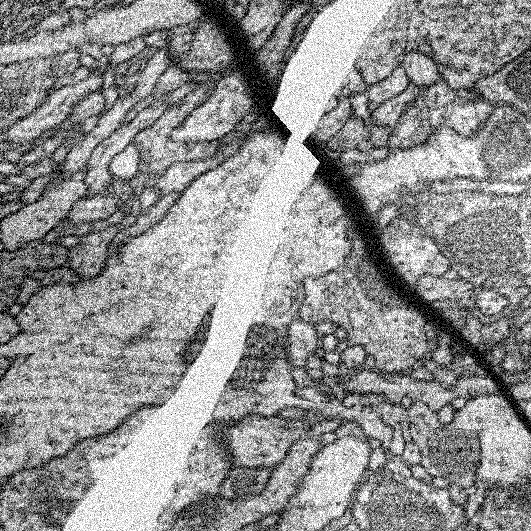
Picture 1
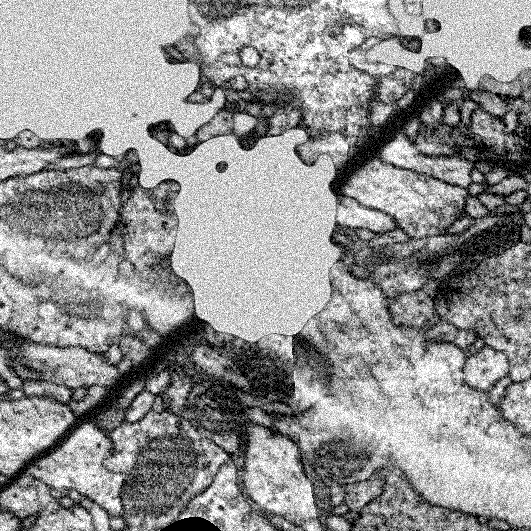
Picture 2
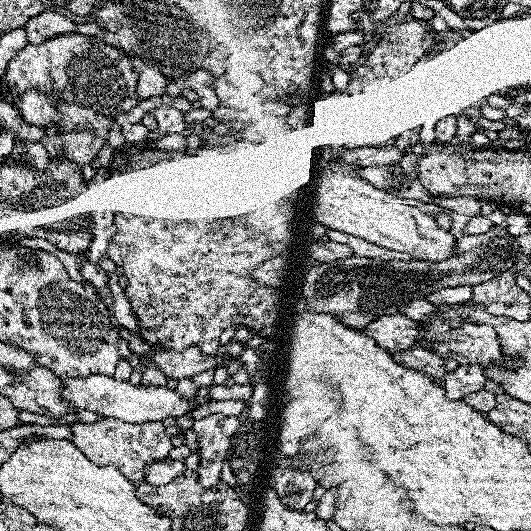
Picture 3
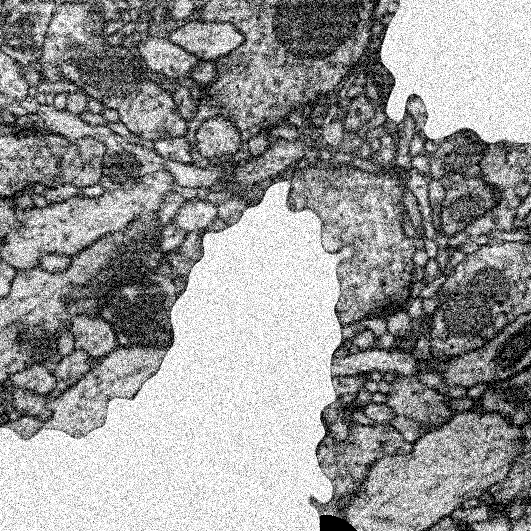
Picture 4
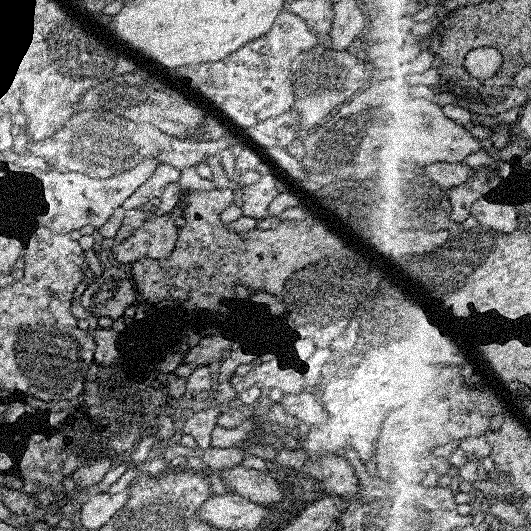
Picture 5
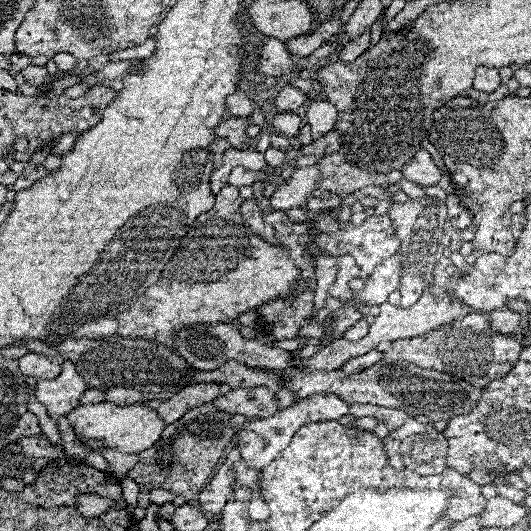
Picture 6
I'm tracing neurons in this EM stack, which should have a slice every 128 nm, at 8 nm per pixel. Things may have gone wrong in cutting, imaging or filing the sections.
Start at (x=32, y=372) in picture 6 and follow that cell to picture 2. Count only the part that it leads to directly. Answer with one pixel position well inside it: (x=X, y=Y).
(x=481, y=370)

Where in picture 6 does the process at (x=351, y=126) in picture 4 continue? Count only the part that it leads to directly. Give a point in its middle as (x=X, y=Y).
(x=299, y=192)

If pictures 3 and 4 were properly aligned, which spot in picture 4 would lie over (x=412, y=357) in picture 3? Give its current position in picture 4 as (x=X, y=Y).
(x=78, y=356)

